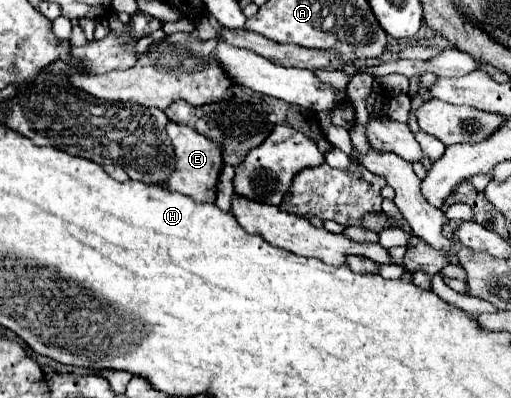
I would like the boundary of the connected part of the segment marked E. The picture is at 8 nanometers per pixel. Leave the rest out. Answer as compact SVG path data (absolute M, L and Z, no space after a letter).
M168 123L166 125L168 139L174 147L174 169L168 175L168 179L158 181L154 185L162 185L168 191L178 191L186 193L190 197L196 197L200 203L214 203L216 201L216 183L218 175L224 167L222 155L218 153L218 145L214 145L208 137L200 135L198 131L190 129L188 125L178 125L178 123Z

